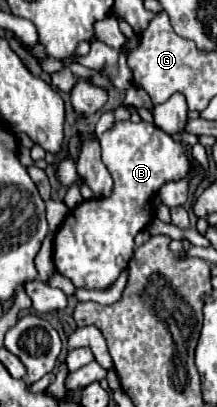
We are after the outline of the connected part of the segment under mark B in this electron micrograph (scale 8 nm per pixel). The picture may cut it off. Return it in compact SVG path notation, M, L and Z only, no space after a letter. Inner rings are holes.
M115 121L115 125L101 135L101 149L103 149L103 163L115 181L111 195L81 201L75 209L69 211L69 215L57 229L55 241L53 241L53 263L57 271L69 281L73 281L75 287L83 287L83 289L109 289L115 283L115 279L127 267L133 255L135 235L139 231L145 231L155 217L151 199L159 193L159 189L165 183L183 179L191 169L187 147L181 143L175 143L165 131L161 131L159 127L147 121L141 121L141 123Z

